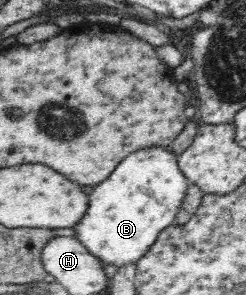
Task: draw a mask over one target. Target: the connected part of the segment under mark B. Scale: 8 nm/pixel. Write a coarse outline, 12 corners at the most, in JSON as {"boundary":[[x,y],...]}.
{"boundary":[[161,147],[129,153],[74,238],[117,268],[174,223],[189,181]]}

